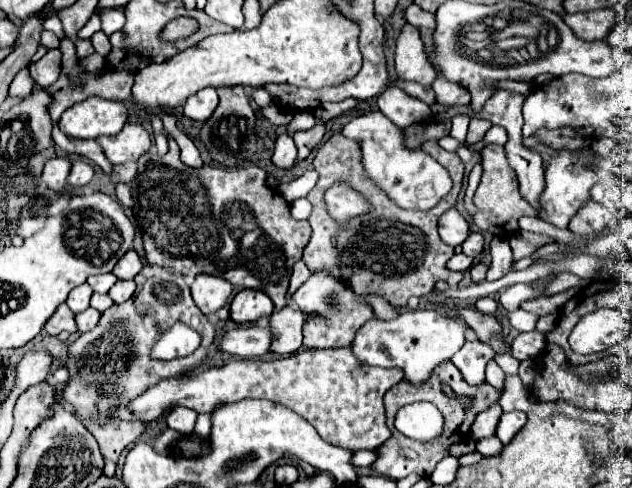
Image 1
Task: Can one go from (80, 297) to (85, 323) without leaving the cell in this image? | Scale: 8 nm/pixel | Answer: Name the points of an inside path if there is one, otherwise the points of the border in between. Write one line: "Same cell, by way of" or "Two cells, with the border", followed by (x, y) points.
Two cells, with the border (75, 314), (85, 311), (90, 306)

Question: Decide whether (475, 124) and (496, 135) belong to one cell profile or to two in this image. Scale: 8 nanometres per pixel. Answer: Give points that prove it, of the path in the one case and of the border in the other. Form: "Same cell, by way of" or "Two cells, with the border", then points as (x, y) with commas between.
Two cells, with the border (472, 146), (474, 144), (483, 142), (486, 133), (493, 127), (493, 125)

